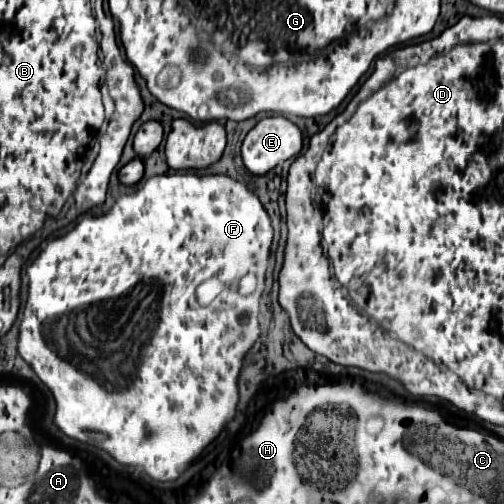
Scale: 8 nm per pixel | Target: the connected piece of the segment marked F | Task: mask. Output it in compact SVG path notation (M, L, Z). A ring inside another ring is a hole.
M164 174L164 176L152 176L150 180L146 180L144 184L136 184L134 186L126 186L121 183L122 192L114 194L112 196L120 196L116 200L116 204L110 208L110 212L102 214L102 216L92 216L92 214L86 214L68 234L60 236L60 238L54 238L50 240L44 250L40 252L40 256L28 266L28 280L30 280L30 286L28 286L28 302L26 302L26 310L24 310L24 320L22 320L22 326L20 326L20 338L18 338L18 352L20 356L34 368L34 372L38 374L38 378L52 390L54 398L56 398L56 414L54 414L54 424L70 438L76 438L84 444L92 444L92 446L98 446L102 450L106 450L108 454L112 454L120 464L126 464L126 466L140 466L148 476L152 476L154 480L176 480L184 470L186 466L220 434L220 430L234 418L236 414L236 404L238 404L238 376L240 376L240 368L242 368L242 358L244 354L252 348L252 344L258 340L260 336L260 328L258 328L258 316L260 316L260 308L258 308L258 300L260 300L260 294L264 290L264 272L266 272L266 264L268 264L268 256L270 256L270 244L272 244L272 226L270 226L270 218L266 214L266 210L262 208L260 200L256 194L252 194L250 190L246 190L244 184L228 178L228 176L222 176L222 174L210 174L210 176L194 176L194 174ZM212 276L218 276L220 282L226 284L226 290L222 290L208 306L202 306L198 304L196 300L196 288L198 284L202 284L204 280L212 278ZM244 278L252 278L252 290L242 290L242 282Z

